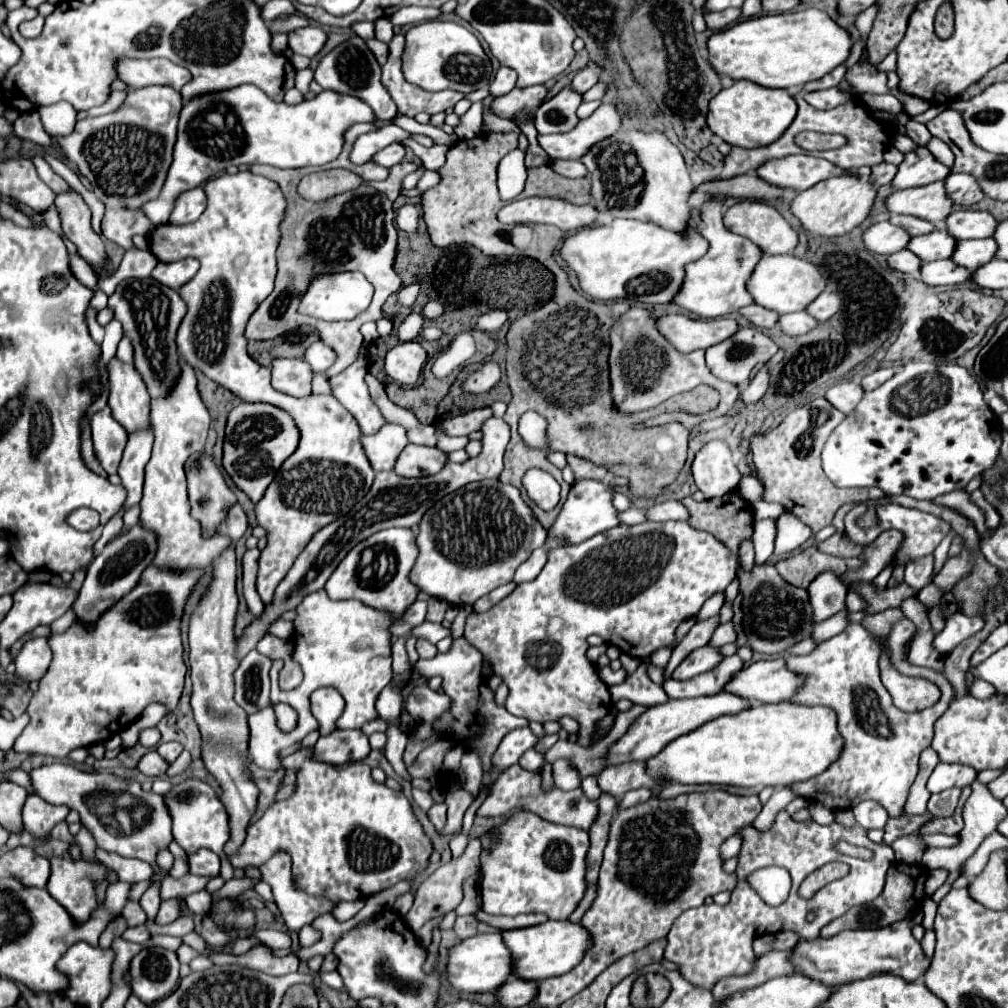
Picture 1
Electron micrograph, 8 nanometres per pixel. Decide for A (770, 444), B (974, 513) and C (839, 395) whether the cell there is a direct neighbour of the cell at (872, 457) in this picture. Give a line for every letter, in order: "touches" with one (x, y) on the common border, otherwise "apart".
A: touches (830, 479)
B: touches (949, 492)
C: touches (857, 404)

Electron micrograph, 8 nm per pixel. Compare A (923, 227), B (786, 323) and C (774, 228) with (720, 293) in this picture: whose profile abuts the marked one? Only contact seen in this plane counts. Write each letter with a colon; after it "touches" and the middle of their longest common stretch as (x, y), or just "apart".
A: apart
B: apart
C: touches (740, 234)

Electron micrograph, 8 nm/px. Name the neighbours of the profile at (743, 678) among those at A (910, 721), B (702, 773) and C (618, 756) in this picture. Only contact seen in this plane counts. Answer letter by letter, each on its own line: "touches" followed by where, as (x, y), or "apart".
A: touches (795, 673)
B: touches (771, 703)
C: touches (738, 695)

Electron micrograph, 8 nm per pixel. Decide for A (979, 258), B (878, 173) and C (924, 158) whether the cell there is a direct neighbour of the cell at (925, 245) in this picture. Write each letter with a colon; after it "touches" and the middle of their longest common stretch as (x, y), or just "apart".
A: touches (954, 249)
B: apart
C: apart

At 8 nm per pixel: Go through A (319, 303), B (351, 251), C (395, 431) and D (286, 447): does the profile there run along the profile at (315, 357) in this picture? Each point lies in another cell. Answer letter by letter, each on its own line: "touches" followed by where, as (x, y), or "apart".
A: apart
B: touches (334, 352)
C: apart
D: apart

